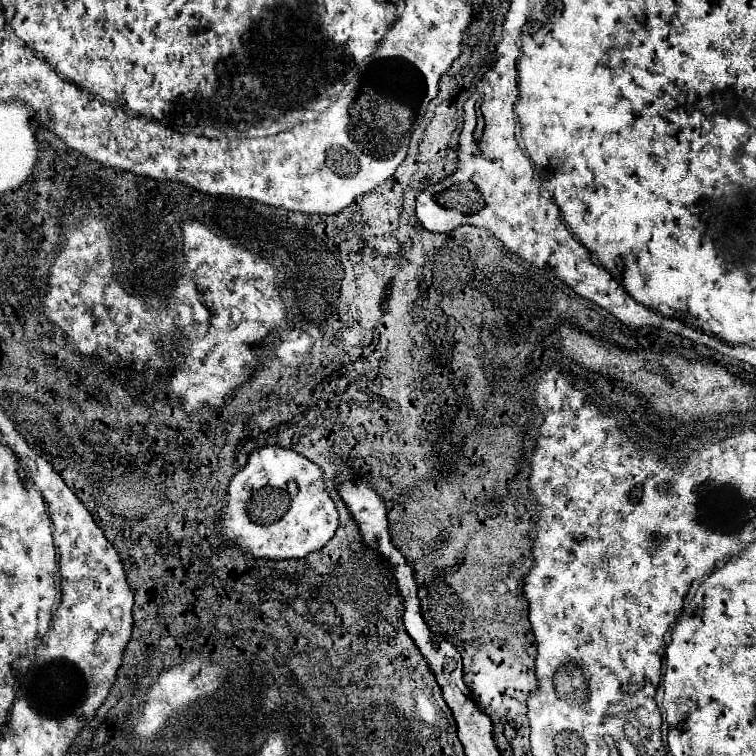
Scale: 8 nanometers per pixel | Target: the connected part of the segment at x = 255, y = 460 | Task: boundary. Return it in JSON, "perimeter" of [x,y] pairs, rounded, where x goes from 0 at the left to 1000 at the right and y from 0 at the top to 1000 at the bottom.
{"perimeter":[[[345,591],[303,636],[300,671],[290,676],[284,700],[295,716],[306,716],[337,739],[401,739],[443,708],[446,673],[430,649],[427,623],[417,612],[385,594]]]}

